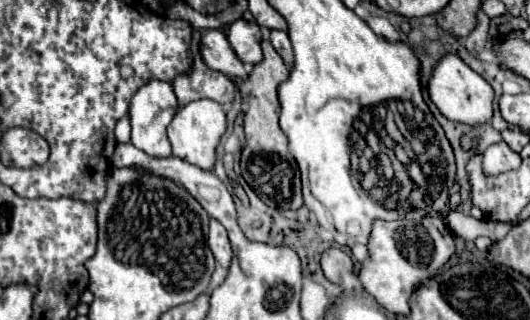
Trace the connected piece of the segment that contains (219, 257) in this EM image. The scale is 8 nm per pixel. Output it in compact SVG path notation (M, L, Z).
M210 219L208 247L210 247L210 251L212 251L214 257L216 257L216 261L218 261L222 267L228 267L228 265L230 265L232 249L230 249L228 233L226 233L226 229L224 229L216 219Z

